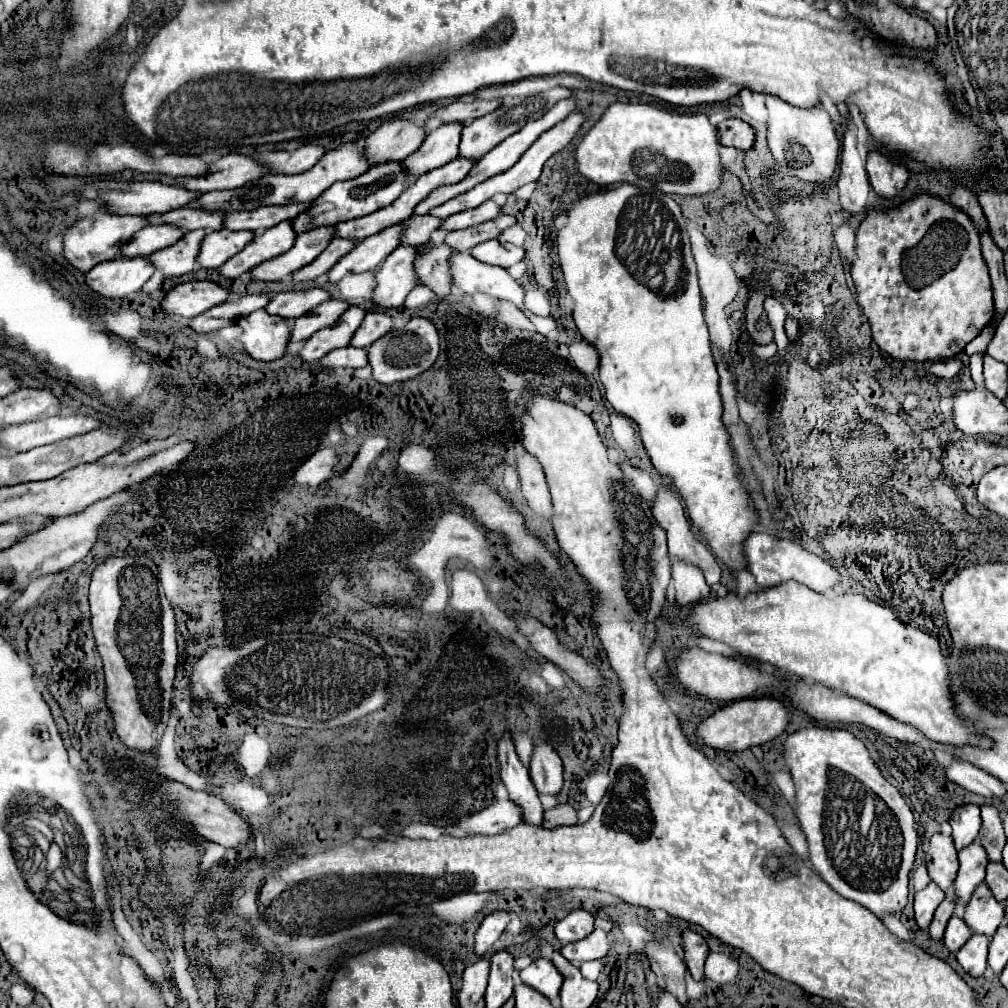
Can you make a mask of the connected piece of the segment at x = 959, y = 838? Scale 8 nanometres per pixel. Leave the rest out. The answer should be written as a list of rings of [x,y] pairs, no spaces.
[[[974,804],[960,806],[952,812],[950,826],[952,826],[952,840],[954,840],[956,850],[962,850],[976,840],[980,824],[982,824],[980,808]]]

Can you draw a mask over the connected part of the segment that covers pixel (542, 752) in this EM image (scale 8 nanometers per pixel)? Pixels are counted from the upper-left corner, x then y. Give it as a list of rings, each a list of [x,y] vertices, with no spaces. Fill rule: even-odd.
[[[538,742],[532,754],[530,778],[538,794],[556,796],[562,790],[562,760],[546,742]]]

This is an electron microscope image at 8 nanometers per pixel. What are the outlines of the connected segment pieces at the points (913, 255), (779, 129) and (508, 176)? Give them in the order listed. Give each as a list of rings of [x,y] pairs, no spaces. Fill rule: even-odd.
[[[916,196],[890,212],[870,210],[856,234],[852,278],[858,304],[872,326],[872,338],[894,360],[948,360],[958,356],[992,318],[992,286],[980,252],[978,230],[966,214],[936,196]]]
[[[766,96],[766,108],[770,112],[768,146],[772,150],[774,160],[788,174],[808,184],[828,182],[836,172],[840,156],[840,140],[836,138],[834,124],[828,112],[822,106],[818,106],[818,110],[800,110],[796,106],[788,106],[780,98],[770,98],[770,96]]]
[[[572,112],[568,118],[564,118],[562,122],[558,122],[556,126],[552,126],[550,130],[546,130],[546,132],[544,132],[544,134],[542,134],[542,136],[540,136],[540,138],[538,138],[538,140],[536,140],[536,142],[534,142],[534,144],[522,154],[522,158],[520,158],[510,170],[506,170],[506,172],[502,172],[502,174],[496,174],[496,176],[488,178],[486,182],[474,186],[472,190],[468,190],[468,192],[456,196],[456,198],[452,198],[452,200],[448,200],[446,204],[440,204],[440,206],[432,208],[430,214],[436,216],[436,218],[440,218],[440,220],[444,220],[444,218],[448,218],[448,216],[452,216],[452,214],[456,214],[456,212],[462,212],[462,210],[470,210],[470,208],[480,206],[482,202],[486,202],[488,198],[492,198],[492,196],[498,194],[498,192],[512,194],[512,192],[516,192],[520,186],[524,186],[524,184],[528,184],[528,182],[536,182],[536,180],[540,178],[540,172],[542,172],[544,162],[546,162],[552,154],[560,152],[560,150],[562,150],[572,138],[574,138],[574,134],[578,132],[578,128],[582,126],[584,120],[586,120],[584,114],[580,114],[580,112]]]

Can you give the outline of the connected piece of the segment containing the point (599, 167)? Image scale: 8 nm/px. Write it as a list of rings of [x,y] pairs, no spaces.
[[[614,102],[604,110],[600,120],[590,128],[590,132],[576,148],[576,166],[580,174],[592,182],[610,182],[610,184],[630,182],[642,188],[658,186],[658,190],[662,190],[664,194],[700,196],[718,190],[718,186],[722,184],[722,164],[718,148],[720,148],[718,130],[708,122],[706,114],[684,116],[648,104]]]

